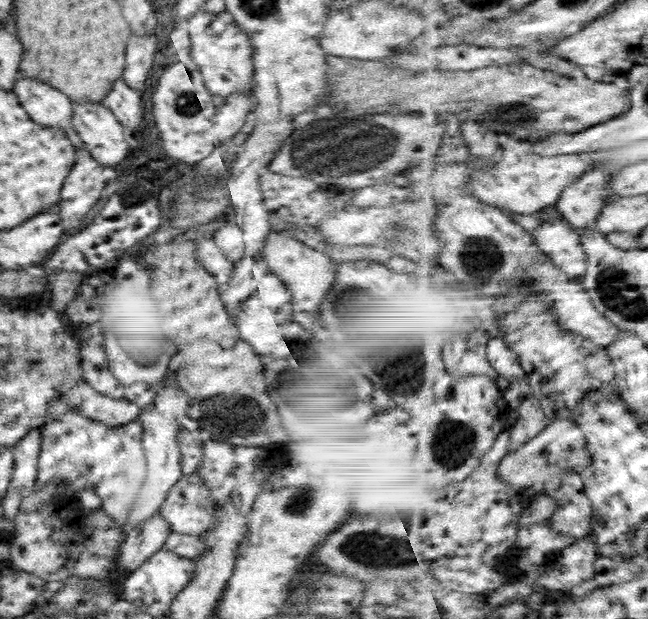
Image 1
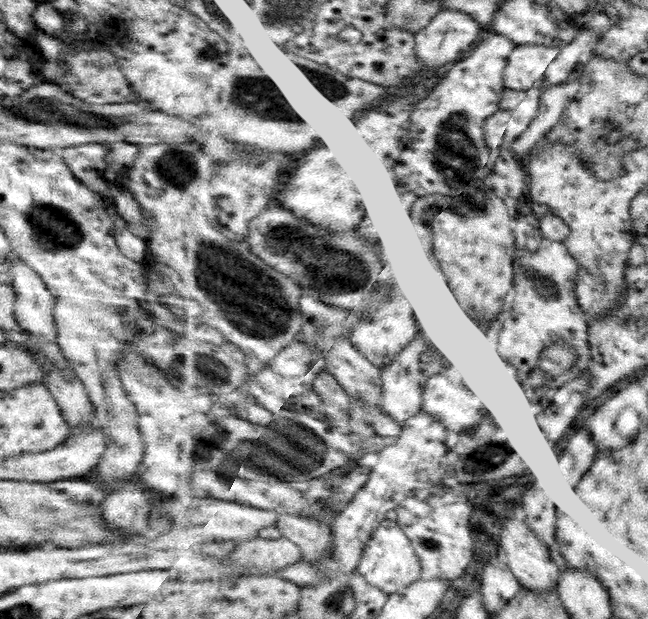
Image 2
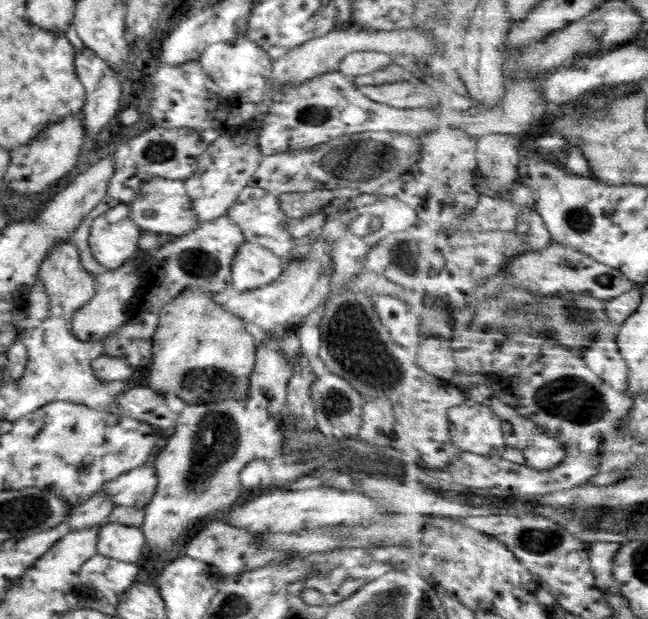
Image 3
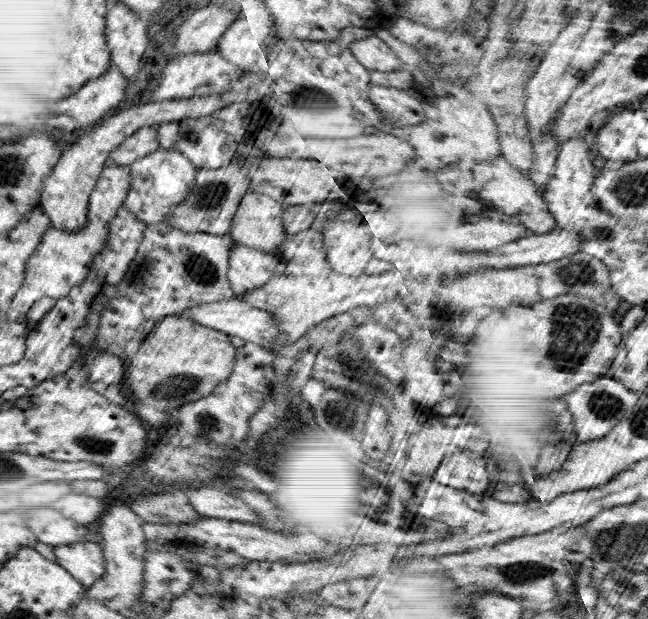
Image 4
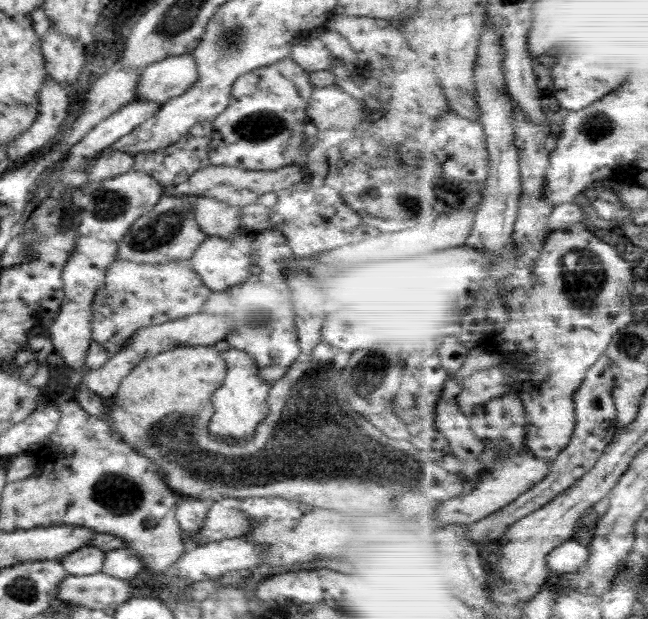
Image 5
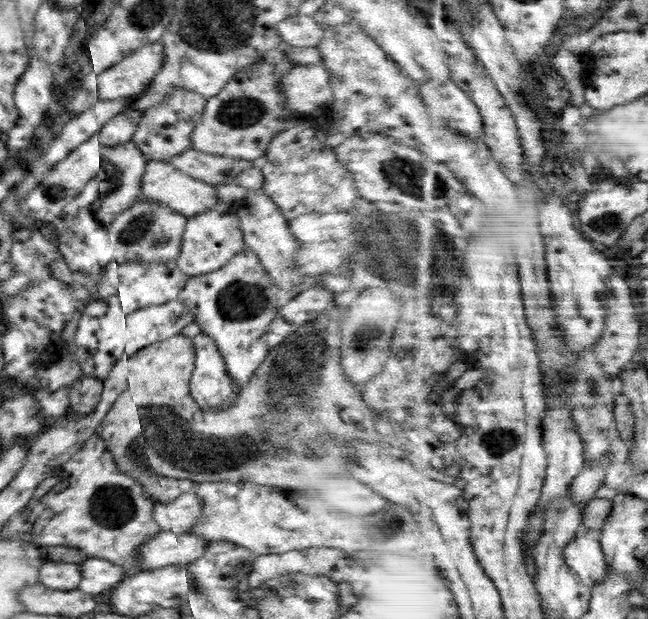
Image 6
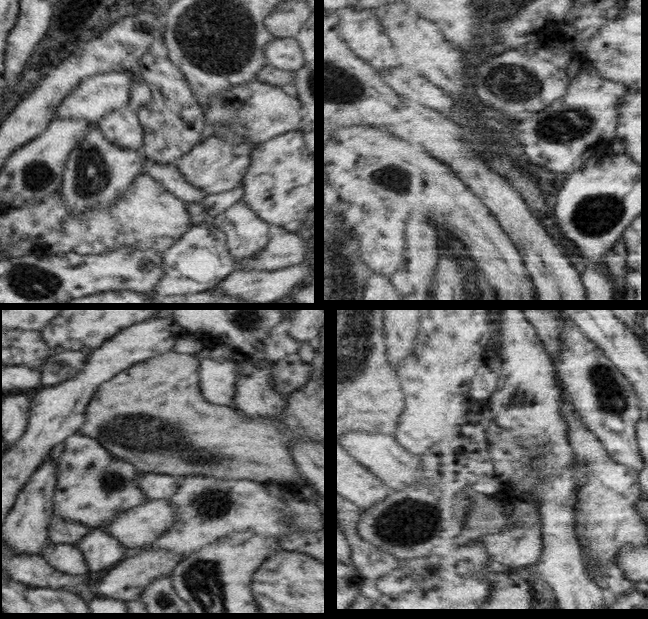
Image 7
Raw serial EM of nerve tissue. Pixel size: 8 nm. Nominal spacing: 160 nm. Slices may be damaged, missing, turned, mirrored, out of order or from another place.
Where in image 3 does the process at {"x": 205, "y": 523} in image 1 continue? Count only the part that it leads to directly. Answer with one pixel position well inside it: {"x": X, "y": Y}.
{"x": 136, "y": 488}

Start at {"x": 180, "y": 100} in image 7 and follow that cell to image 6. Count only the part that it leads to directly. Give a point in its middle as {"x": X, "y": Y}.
{"x": 167, "y": 129}

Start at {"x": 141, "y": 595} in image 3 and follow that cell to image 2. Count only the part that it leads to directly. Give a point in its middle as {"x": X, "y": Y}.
{"x": 481, "y": 0}

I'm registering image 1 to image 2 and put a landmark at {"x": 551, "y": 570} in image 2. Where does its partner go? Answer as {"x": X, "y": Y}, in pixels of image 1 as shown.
{"x": 72, "y": 104}

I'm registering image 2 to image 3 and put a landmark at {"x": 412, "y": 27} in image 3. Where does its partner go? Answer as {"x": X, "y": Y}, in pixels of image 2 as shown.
{"x": 234, "y": 587}

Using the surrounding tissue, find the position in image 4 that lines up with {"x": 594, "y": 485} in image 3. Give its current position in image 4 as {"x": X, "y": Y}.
{"x": 568, "y": 502}

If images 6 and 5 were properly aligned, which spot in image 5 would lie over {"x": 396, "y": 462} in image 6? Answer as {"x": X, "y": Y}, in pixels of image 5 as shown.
{"x": 401, "y": 478}

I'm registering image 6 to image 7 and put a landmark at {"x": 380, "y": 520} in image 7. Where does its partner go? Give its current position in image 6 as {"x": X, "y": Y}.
{"x": 360, "y": 519}

